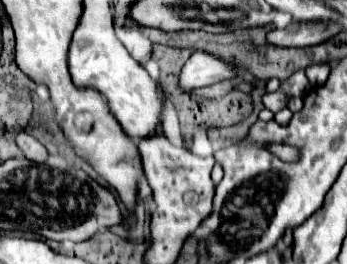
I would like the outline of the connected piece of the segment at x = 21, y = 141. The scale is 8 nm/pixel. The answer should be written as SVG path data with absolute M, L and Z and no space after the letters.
M18 131L16 133L16 145L26 153L28 159L32 159L32 161L46 161L48 151L28 131Z

